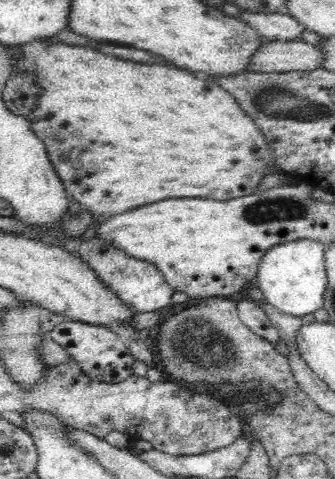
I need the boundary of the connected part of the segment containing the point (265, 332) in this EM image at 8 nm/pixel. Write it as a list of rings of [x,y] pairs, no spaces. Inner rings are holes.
[[[241,300],[236,302],[236,309],[240,321],[252,330],[252,333],[276,344],[280,341],[280,332],[263,312],[263,309],[253,301]]]

